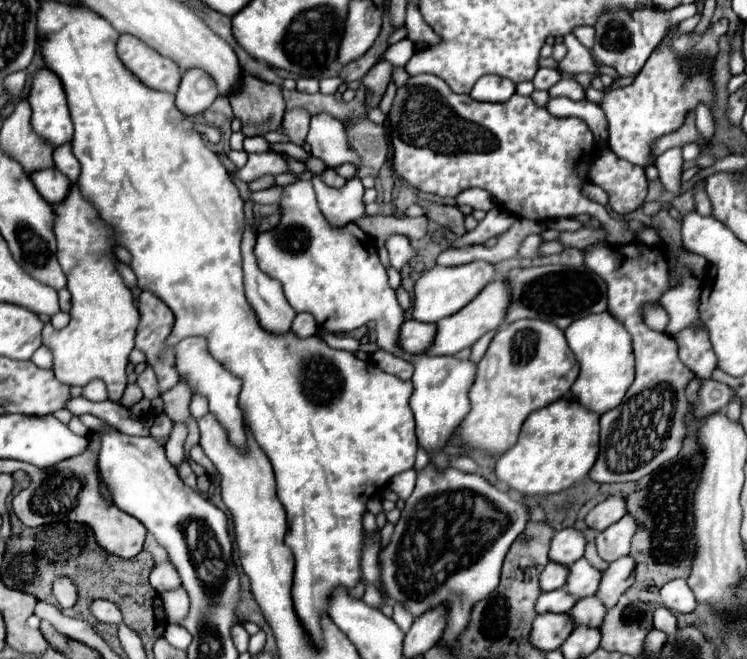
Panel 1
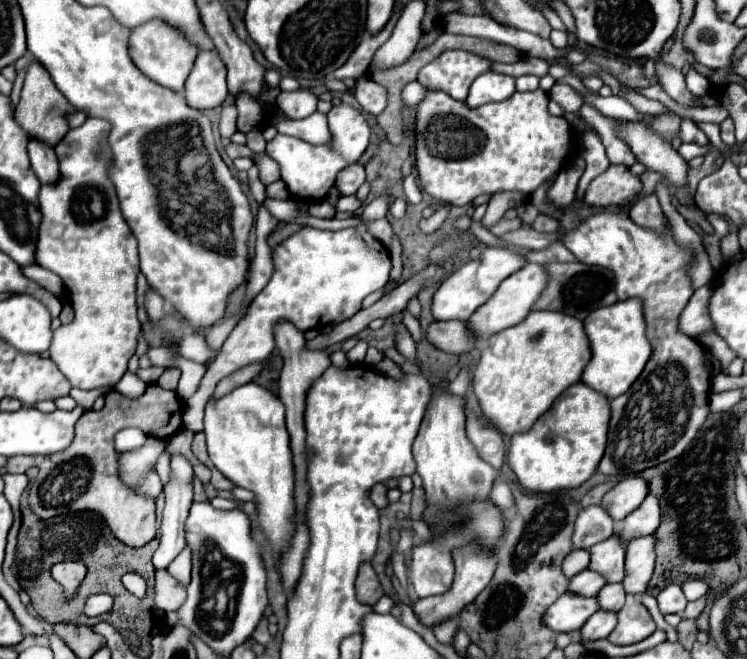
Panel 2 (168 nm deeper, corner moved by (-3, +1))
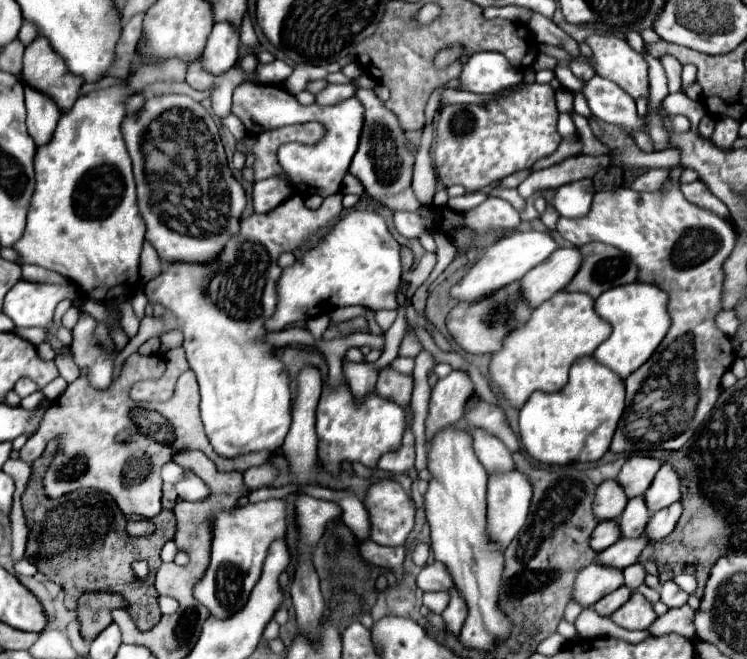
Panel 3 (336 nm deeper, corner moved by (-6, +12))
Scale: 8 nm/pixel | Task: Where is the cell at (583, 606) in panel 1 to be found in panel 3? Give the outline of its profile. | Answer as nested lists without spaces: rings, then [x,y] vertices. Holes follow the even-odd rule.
[[[631,564],[623,570],[623,578],[625,578],[625,586],[631,588],[631,592],[637,590],[639,584],[643,584],[643,578],[645,578],[645,570],[641,564]]]

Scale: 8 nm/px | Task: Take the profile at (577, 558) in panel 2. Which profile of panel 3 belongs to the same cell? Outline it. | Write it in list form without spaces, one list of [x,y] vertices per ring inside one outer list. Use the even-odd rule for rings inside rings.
[[[615,520],[601,522],[601,524],[597,524],[595,532],[591,534],[591,548],[601,552],[601,550],[609,548],[611,544],[615,544],[617,540],[619,540],[619,528],[617,528]]]

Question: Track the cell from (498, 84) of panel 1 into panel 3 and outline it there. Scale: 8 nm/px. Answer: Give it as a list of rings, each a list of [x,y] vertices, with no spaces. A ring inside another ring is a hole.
[[[477,52],[463,66],[459,88],[475,94],[495,94],[503,88],[511,88],[521,82],[523,82],[521,70],[511,66],[503,54]]]

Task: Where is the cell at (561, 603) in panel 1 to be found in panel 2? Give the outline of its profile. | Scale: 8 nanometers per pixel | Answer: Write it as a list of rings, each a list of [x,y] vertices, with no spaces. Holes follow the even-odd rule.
[[[584,569],[584,571],[580,571],[578,575],[572,577],[568,591],[576,591],[578,595],[596,595],[606,583],[608,583],[606,577],[600,575],[598,571]]]

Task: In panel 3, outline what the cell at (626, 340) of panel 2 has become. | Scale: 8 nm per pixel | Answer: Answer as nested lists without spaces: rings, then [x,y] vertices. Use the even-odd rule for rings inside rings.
[[[625,284],[619,288],[611,288],[603,292],[595,300],[595,312],[611,324],[611,336],[593,352],[593,358],[603,366],[617,372],[621,378],[627,378],[641,364],[649,360],[655,348],[661,344],[665,332],[671,326],[671,318],[667,314],[667,294],[653,284]]]

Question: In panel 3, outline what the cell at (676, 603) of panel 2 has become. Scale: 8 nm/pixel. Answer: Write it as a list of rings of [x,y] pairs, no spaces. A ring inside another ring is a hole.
[[[669,580],[669,582],[665,582],[665,584],[661,586],[661,602],[663,602],[665,606],[669,606],[669,608],[683,606],[683,604],[687,602],[687,598],[689,598],[689,594],[683,592],[673,580]]]

